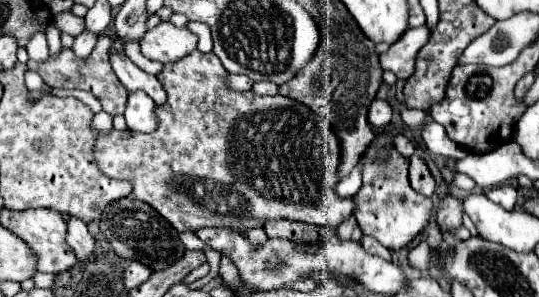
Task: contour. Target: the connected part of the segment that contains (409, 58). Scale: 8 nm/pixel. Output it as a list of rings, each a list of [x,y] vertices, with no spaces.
[[[427,25],[407,29],[403,33],[403,37],[399,37],[399,41],[395,41],[395,45],[391,45],[387,51],[381,53],[381,57],[379,57],[381,67],[387,71],[393,71],[401,81],[405,81],[413,73],[417,51],[427,43],[429,33],[431,31]]]

